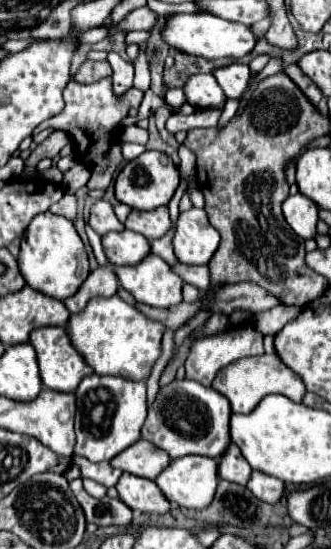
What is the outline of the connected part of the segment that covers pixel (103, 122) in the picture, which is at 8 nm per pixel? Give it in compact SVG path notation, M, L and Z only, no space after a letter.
M105 77L105 79L91 83L91 85L81 85L81 83L69 81L69 85L63 91L63 99L65 99L65 109L59 115L43 121L35 129L35 133L43 131L43 129L57 129L57 131L69 133L69 137L75 143L75 151L77 151L79 161L91 173L87 187L89 189L107 189L113 181L115 171L125 161L121 155L121 143L115 141L117 139L117 125L127 117L131 107L139 107L139 103L143 99L143 91L131 87L125 95L117 97L113 93L111 77Z

